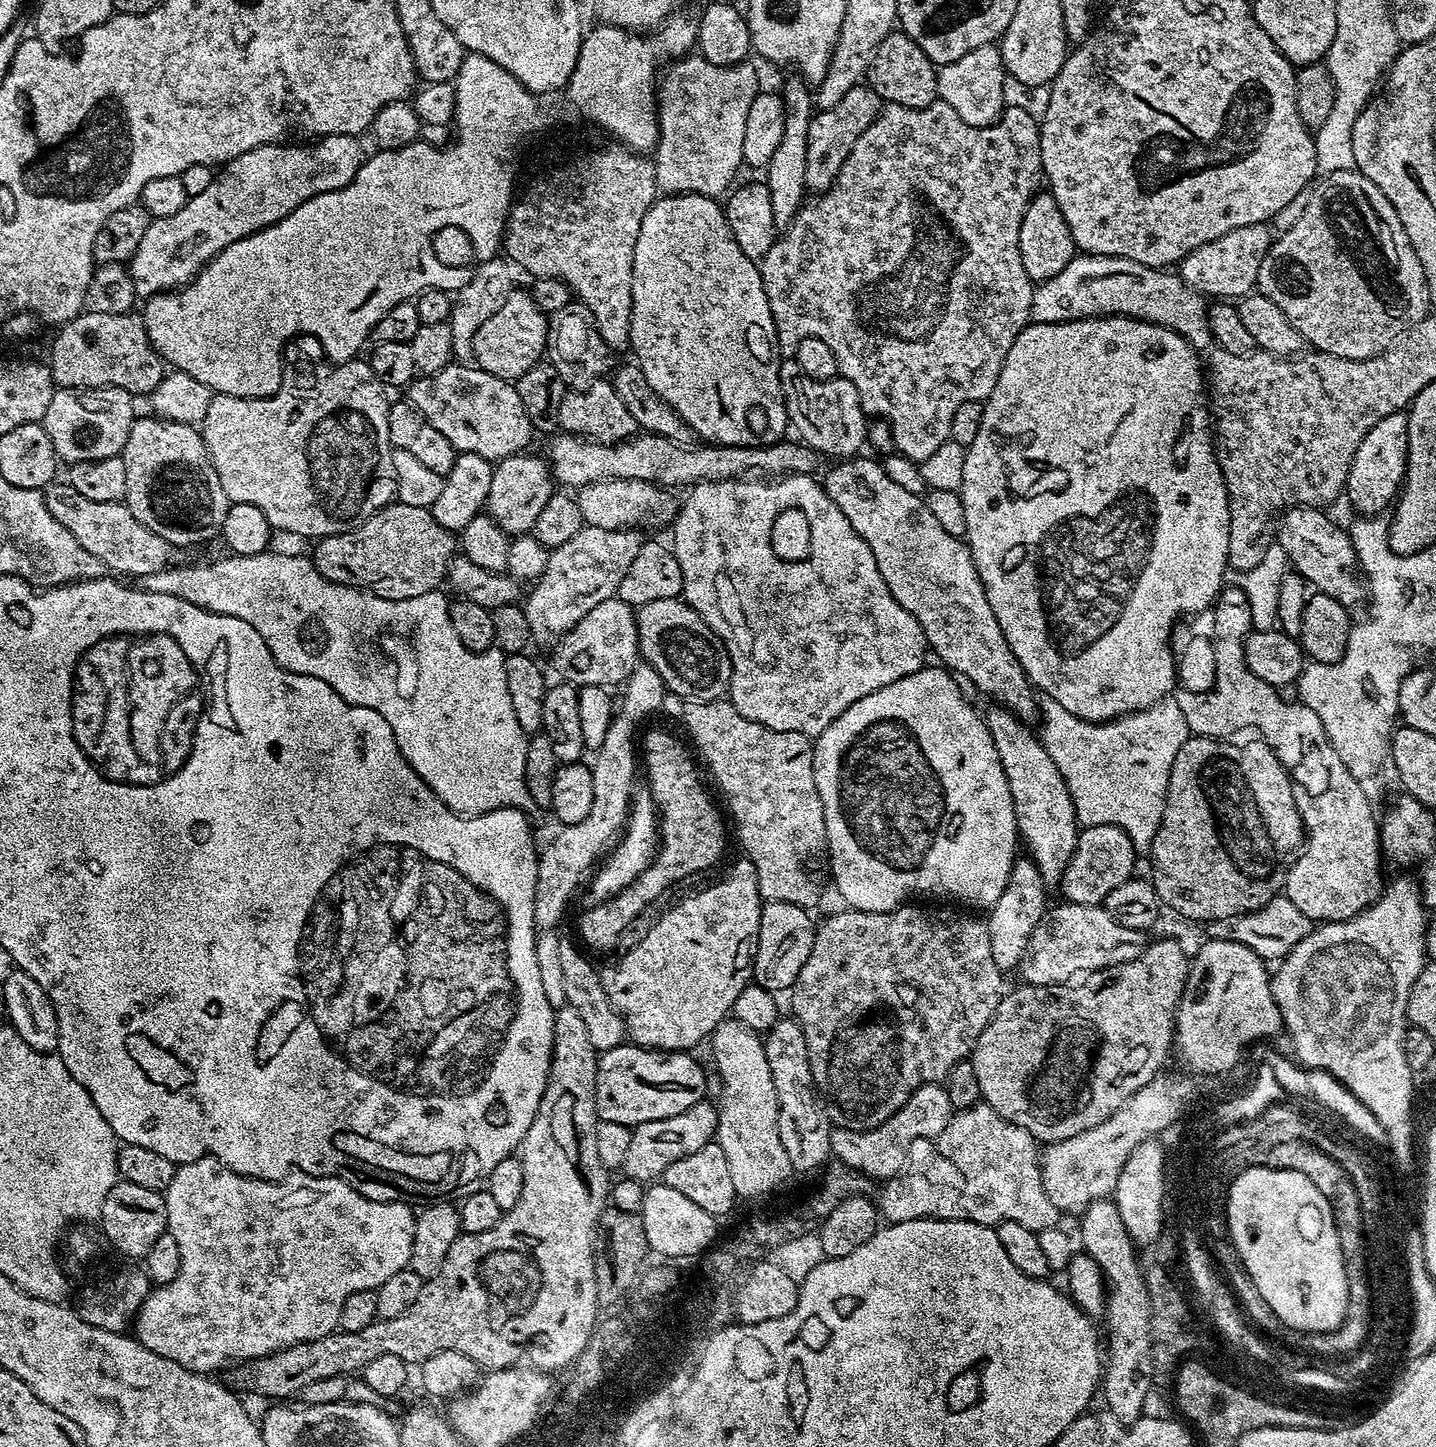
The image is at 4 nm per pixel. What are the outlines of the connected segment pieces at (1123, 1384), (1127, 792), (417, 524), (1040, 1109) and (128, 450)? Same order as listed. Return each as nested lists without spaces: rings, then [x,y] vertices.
[[[1115,1199],[1099,1200],[1079,1217],[1078,1230],[1079,1247],[1100,1267],[1104,1279],[1110,1285],[1106,1296],[1106,1317],[1108,1316],[1108,1340],[1106,1336],[1106,1363],[1102,1368],[1102,1396],[1107,1411],[1122,1421],[1123,1424],[1133,1424],[1139,1420],[1146,1402],[1146,1394],[1154,1390],[1152,1382],[1152,1307],[1148,1282],[1144,1277],[1141,1257],[1136,1257],[1137,1245],[1133,1244],[1132,1236],[1122,1222],[1122,1214],[1118,1214]]]
[[[1175,695],[1163,696],[1146,710],[1119,716],[1116,720],[1106,720],[1102,724],[1078,718],[1070,714],[1070,710],[1062,710],[1058,702],[1047,698],[1039,701],[1038,712],[1042,720],[1044,716],[1044,725],[1038,728],[1040,741],[1046,746],[1046,754],[1054,758],[1054,766],[1058,766],[1066,782],[1068,793],[1074,802],[1077,825],[1084,828],[1118,826],[1124,831],[1124,835],[1132,839],[1137,849],[1147,849],[1162,822],[1162,810],[1170,782],[1170,766],[1174,766],[1178,750],[1182,750],[1190,735],[1186,718],[1182,718],[1182,710],[1178,710]]]
[[[393,502],[378,510],[362,526],[349,532],[325,536],[315,541],[316,549],[310,552],[312,564],[326,578],[335,584],[360,588],[373,592],[387,600],[418,598],[418,594],[437,591],[445,583],[448,566],[458,552],[458,540],[453,533],[443,528],[432,516],[431,511],[422,506],[406,506]]]
[[[1156,940],[1147,945],[1141,951],[1139,958],[1130,964],[1119,965],[1115,969],[1116,980],[1109,984],[1100,984],[1097,988],[1072,988],[1071,983],[1067,984],[1026,984],[1021,983],[1020,988],[1005,991],[1000,998],[998,1010],[990,1018],[986,1030],[976,1043],[976,1049],[971,1054],[974,1075],[978,1077],[978,1090],[980,1099],[988,1104],[1006,1122],[1014,1126],[1020,1126],[1022,1130],[1029,1132],[1038,1142],[1053,1142],[1072,1138],[1091,1127],[1098,1126],[1105,1122],[1112,1114],[1119,1110],[1124,1102],[1140,1087],[1146,1086],[1164,1068],[1164,1059],[1168,1052],[1174,1048],[1174,1031],[1176,1028],[1176,1007],[1184,993],[1186,978],[1188,977],[1188,966],[1190,963],[1189,953],[1184,953],[1172,940]]]
[[[151,414],[133,419],[130,434],[126,438],[123,453],[126,462],[126,494],[123,503],[128,505],[130,514],[146,530],[158,534],[175,548],[191,550],[195,544],[204,544],[211,536],[219,537],[224,527],[230,501],[218,482],[218,474],[210,462],[210,456],[204,445],[203,435],[193,425],[161,420]]]

